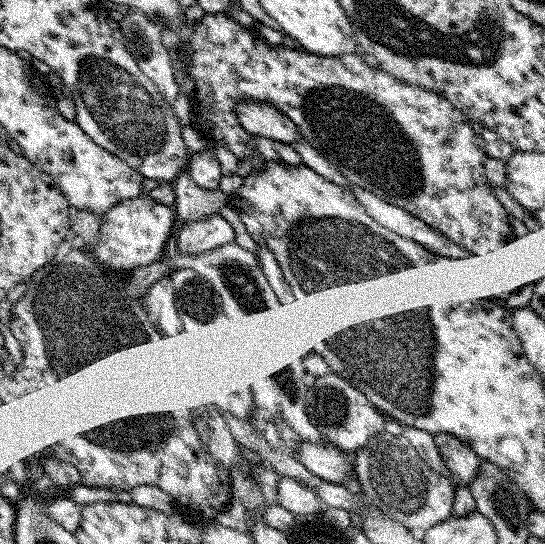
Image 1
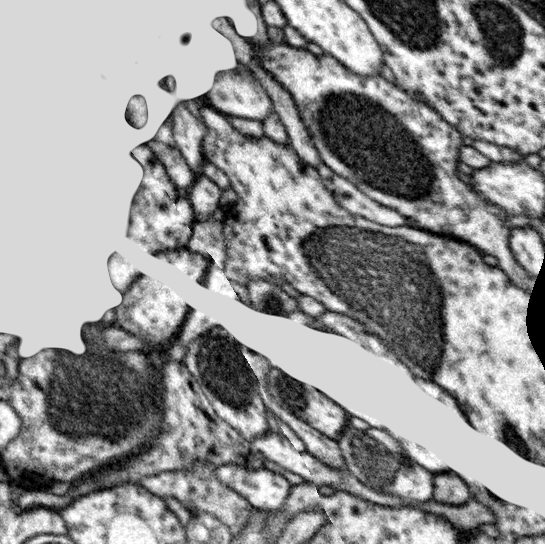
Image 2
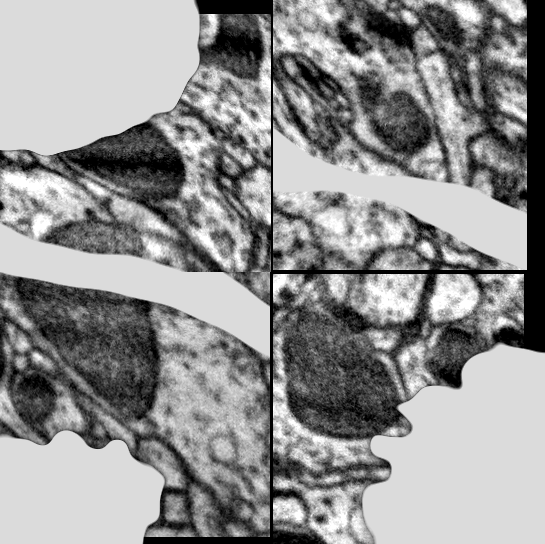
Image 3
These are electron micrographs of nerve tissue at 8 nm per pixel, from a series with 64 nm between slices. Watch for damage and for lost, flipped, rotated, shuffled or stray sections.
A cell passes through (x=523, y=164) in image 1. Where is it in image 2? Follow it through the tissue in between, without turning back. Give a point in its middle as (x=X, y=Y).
(x=515, y=188)

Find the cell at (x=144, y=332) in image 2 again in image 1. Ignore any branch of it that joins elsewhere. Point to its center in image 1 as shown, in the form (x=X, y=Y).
(x=133, y=233)

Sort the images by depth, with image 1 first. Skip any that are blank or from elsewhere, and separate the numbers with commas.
1, 3, 2

